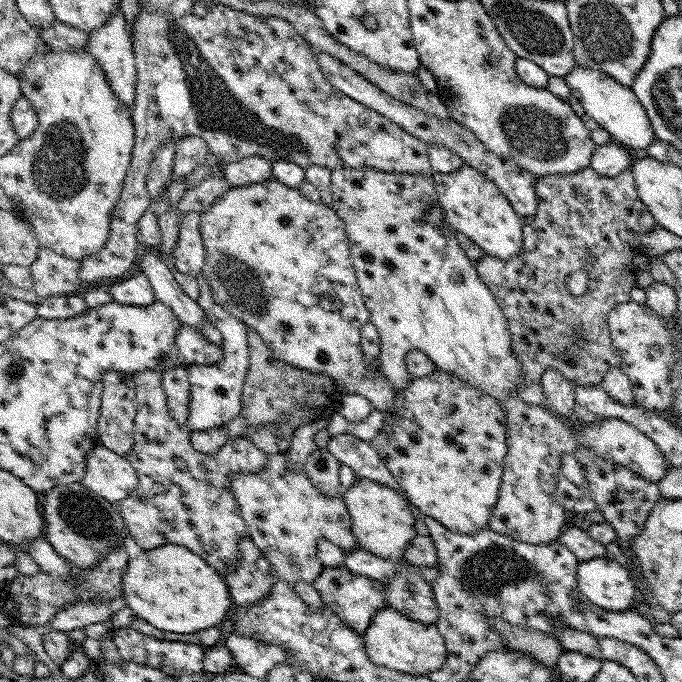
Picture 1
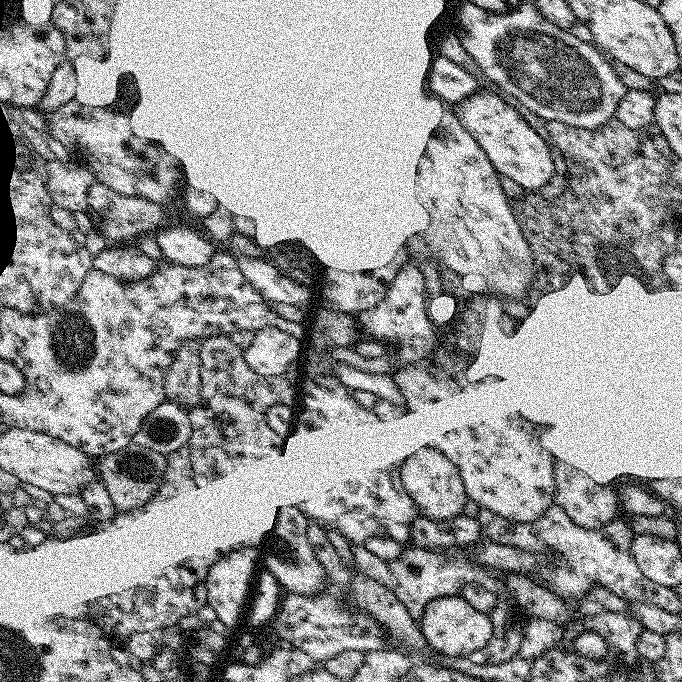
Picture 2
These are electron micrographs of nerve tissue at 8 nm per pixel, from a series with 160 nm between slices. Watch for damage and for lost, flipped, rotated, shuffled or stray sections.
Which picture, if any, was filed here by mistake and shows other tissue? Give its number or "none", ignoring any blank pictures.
none

